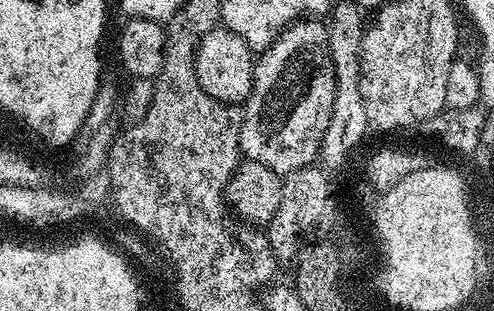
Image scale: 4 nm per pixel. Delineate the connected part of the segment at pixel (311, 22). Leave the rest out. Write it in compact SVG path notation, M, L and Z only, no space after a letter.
M300 18L288 24L264 52L258 53L253 90L241 108L243 121L239 131L239 147L242 155L280 174L314 165L323 146L329 118L333 114L334 97L335 67L329 54L326 23L315 18Z

